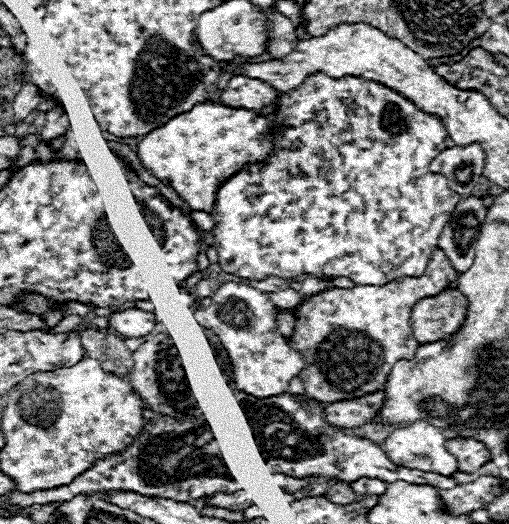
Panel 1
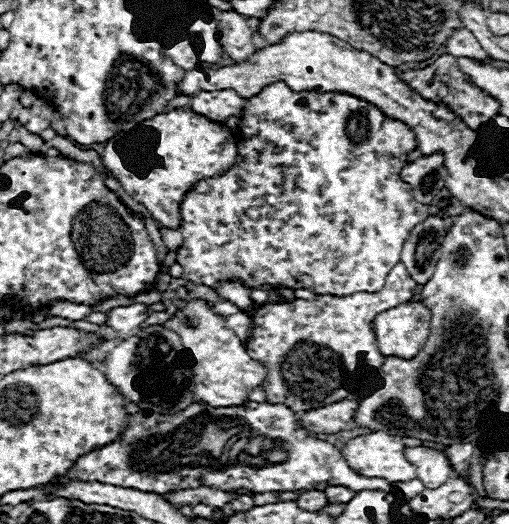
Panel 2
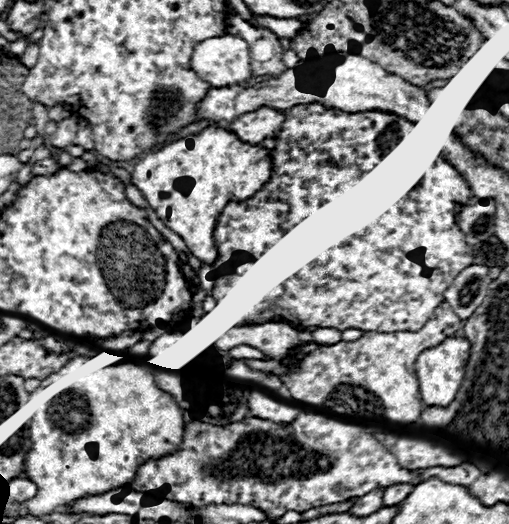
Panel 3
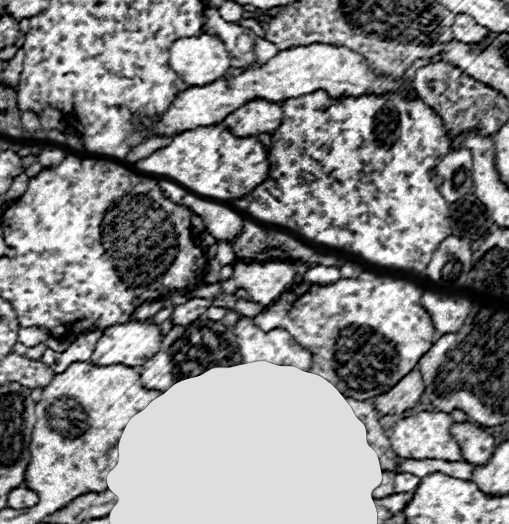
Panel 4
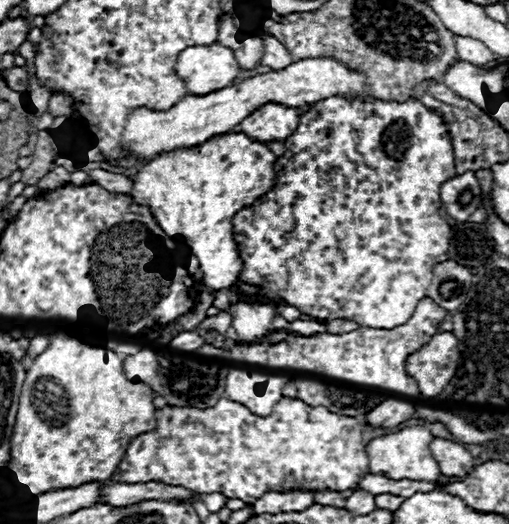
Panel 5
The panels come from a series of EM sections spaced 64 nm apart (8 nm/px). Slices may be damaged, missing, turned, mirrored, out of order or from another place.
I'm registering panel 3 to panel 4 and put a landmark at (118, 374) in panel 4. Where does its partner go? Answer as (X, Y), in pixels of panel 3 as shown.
(125, 370)

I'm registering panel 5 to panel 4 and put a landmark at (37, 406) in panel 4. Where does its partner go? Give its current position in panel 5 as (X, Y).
(22, 387)

